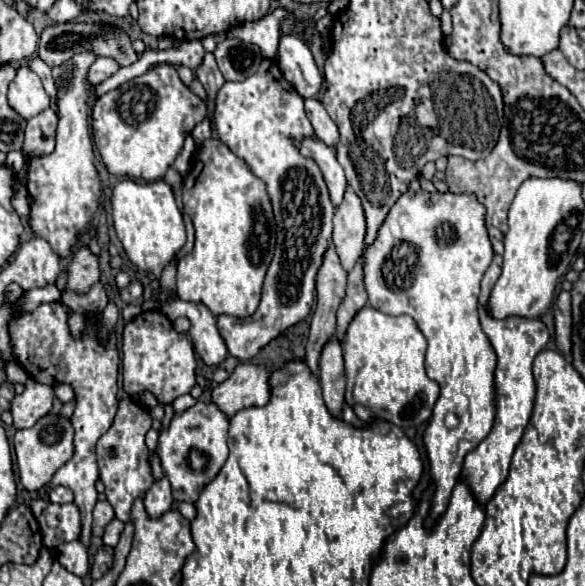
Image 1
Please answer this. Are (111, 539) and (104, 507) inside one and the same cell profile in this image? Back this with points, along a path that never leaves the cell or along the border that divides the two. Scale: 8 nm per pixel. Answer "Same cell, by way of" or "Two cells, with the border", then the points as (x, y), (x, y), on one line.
Two cells, with the border (100, 539), (103, 537), (103, 534), (105, 533), (105, 528), (107, 527), (107, 524), (110, 524), (111, 520), (116, 517)

